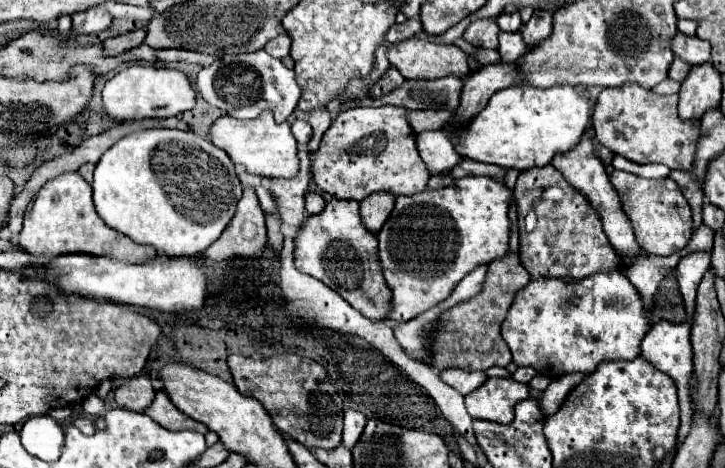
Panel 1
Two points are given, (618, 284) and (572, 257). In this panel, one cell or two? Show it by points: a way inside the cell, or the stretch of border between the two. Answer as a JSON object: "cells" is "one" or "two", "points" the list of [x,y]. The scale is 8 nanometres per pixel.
{"cells":"two","points":[[531,280],[541,278],[558,278],[567,280],[585,279],[586,277],[593,275],[594,273],[620,270]]}

